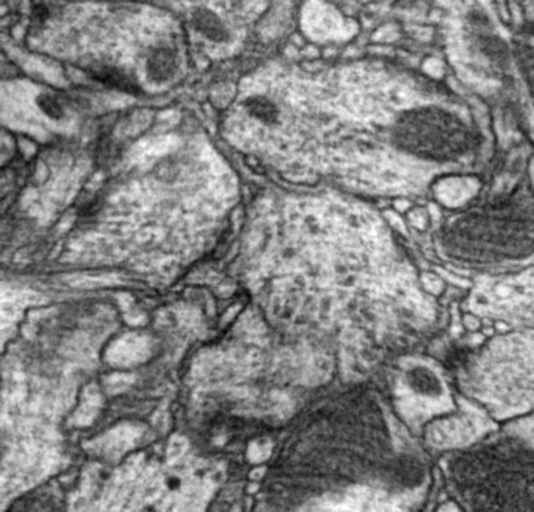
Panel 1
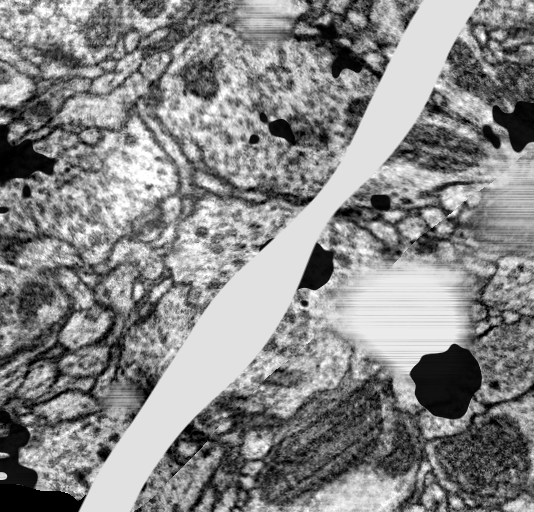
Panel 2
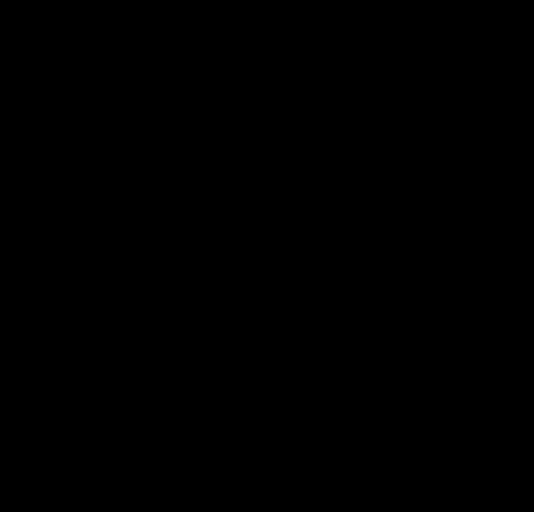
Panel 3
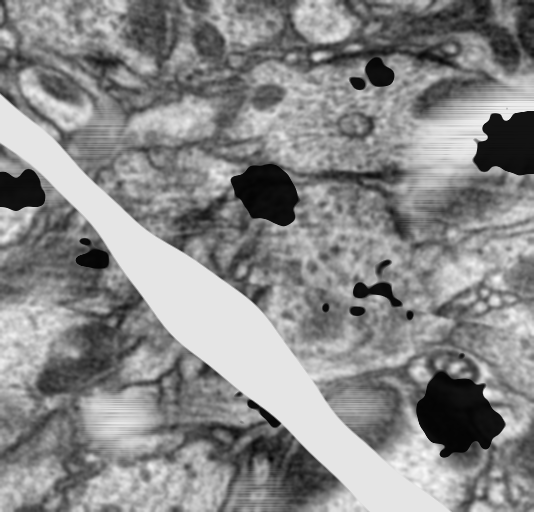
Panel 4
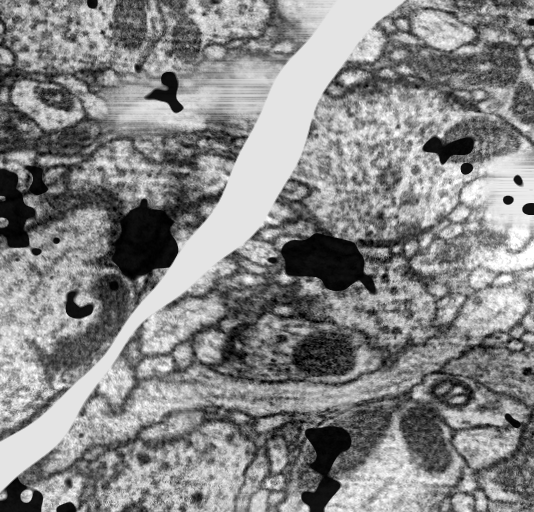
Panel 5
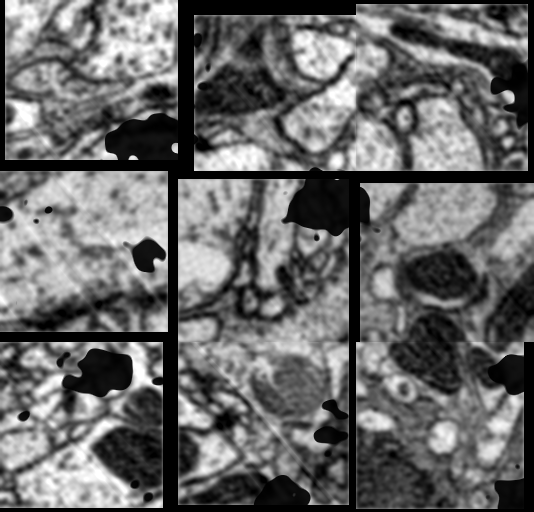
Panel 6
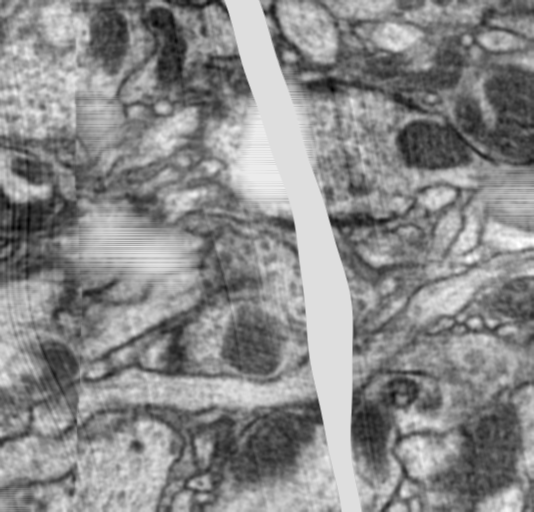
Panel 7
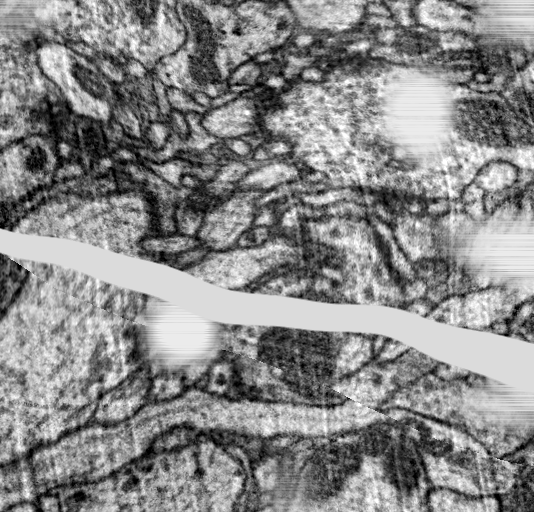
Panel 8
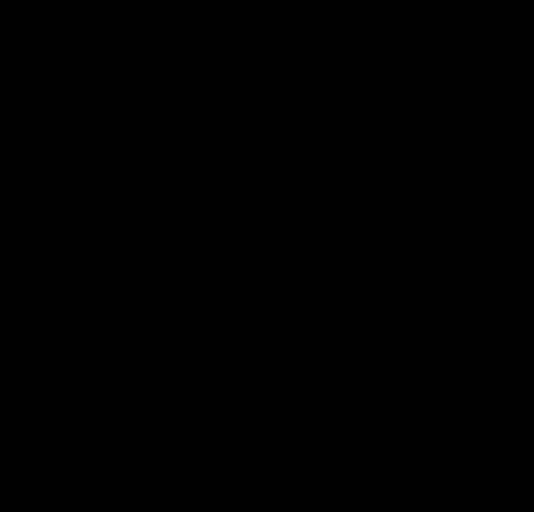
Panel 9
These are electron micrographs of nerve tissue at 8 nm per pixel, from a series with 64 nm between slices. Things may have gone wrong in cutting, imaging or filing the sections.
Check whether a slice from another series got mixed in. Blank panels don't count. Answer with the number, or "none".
6

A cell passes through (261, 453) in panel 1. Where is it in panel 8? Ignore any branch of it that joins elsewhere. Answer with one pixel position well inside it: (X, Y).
(265, 471)

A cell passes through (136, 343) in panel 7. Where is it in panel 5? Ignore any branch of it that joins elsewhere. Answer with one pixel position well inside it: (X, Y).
(184, 356)

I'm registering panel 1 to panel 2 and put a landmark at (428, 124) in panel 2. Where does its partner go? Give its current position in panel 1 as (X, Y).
(433, 105)

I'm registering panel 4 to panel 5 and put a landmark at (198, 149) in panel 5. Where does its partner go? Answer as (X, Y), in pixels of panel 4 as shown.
(208, 159)

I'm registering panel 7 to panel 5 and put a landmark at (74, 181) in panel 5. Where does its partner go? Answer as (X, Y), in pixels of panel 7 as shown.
(28, 255)

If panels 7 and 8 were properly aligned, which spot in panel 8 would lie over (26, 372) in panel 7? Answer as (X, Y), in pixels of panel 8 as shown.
(108, 357)

